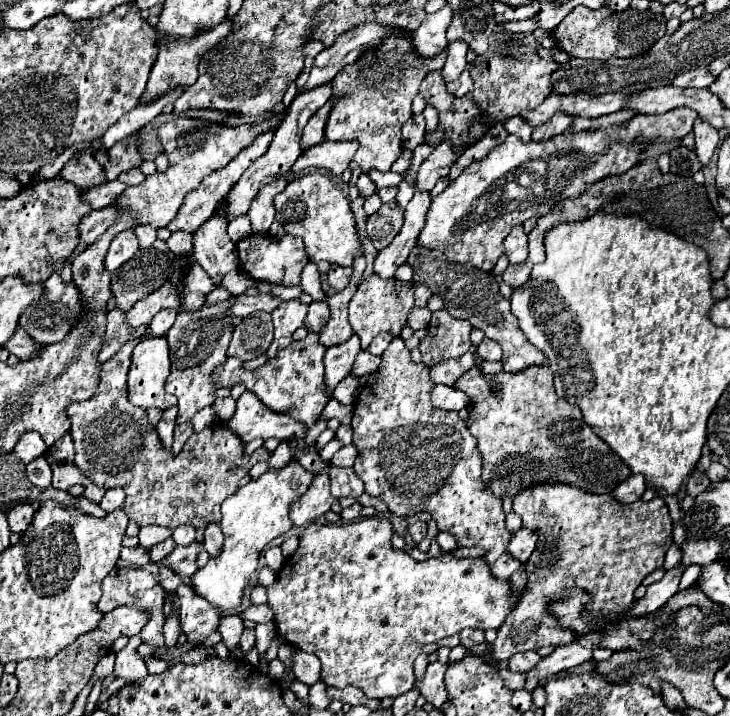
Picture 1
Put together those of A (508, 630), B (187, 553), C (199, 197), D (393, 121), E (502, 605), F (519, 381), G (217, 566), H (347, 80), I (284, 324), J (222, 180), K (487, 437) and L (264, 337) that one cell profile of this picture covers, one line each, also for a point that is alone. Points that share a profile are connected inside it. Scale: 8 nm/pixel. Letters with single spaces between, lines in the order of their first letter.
A
B
C J
D H
E
F K
G
I
L

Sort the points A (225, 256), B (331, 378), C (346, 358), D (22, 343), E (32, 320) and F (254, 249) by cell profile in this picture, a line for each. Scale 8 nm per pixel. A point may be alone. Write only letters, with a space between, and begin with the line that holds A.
A
B C
D
E
F

